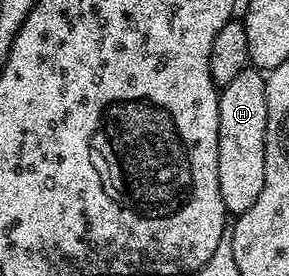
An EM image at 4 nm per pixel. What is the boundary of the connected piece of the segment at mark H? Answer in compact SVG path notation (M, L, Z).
M247 68L236 75L218 95L220 132L218 133L218 171L220 200L224 200L227 215L248 212L264 189L264 140L268 128L266 74Z

